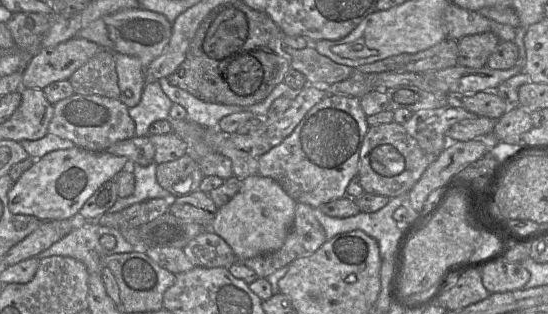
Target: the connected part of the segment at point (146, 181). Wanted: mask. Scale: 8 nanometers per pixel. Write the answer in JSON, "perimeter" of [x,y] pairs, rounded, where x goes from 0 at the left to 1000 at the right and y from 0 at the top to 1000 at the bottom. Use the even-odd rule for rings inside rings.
{"perimeter":[[[283,513],[268,529],[245,519],[241,551],[246,567],[246,605],[243,618],[230,631],[215,631],[199,675],[217,675],[243,650],[263,643],[274,634],[303,631],[316,640],[321,627],[297,602],[286,580],[286,525],[288,522]]]}

